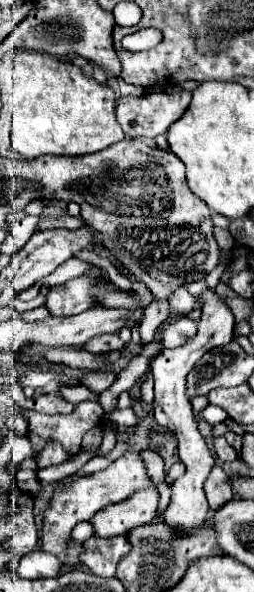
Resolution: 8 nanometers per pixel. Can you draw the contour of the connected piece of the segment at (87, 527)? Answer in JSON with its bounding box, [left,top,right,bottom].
[72,521,94,543]

